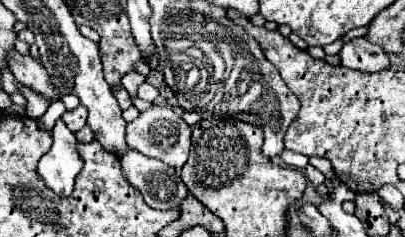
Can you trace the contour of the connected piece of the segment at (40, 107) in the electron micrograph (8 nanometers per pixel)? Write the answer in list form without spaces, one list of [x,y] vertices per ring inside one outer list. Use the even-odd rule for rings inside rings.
[[[20,89],[20,93],[26,98],[27,103],[25,105],[27,116],[32,119],[40,118],[47,110],[50,102],[44,99],[42,95],[38,95],[31,89]]]

